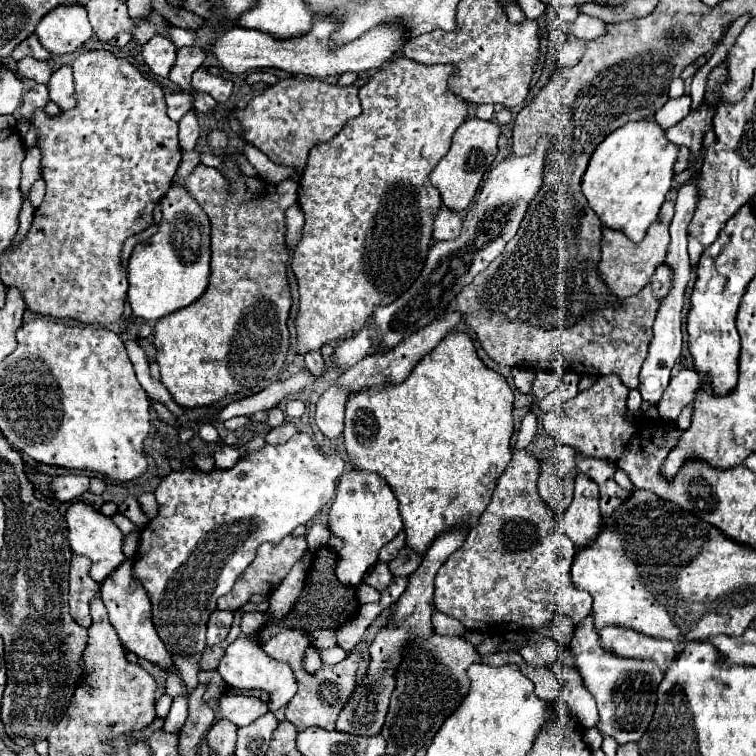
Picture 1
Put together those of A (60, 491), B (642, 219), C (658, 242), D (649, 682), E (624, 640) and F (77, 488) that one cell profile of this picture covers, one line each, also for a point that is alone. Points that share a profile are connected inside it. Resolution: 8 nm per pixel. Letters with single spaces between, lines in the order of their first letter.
A F
B
C
D
E

